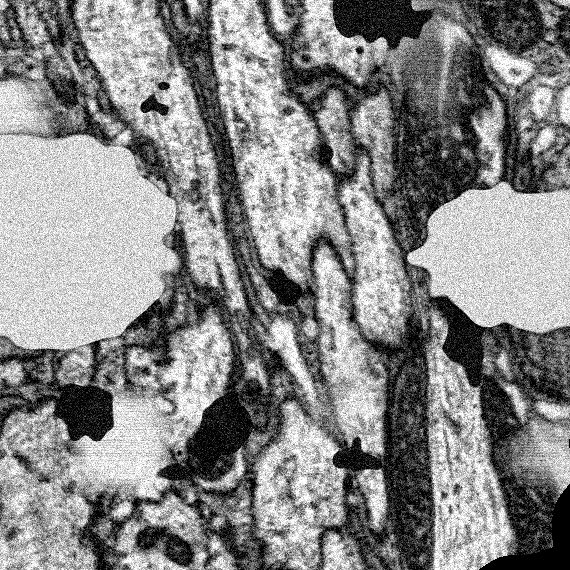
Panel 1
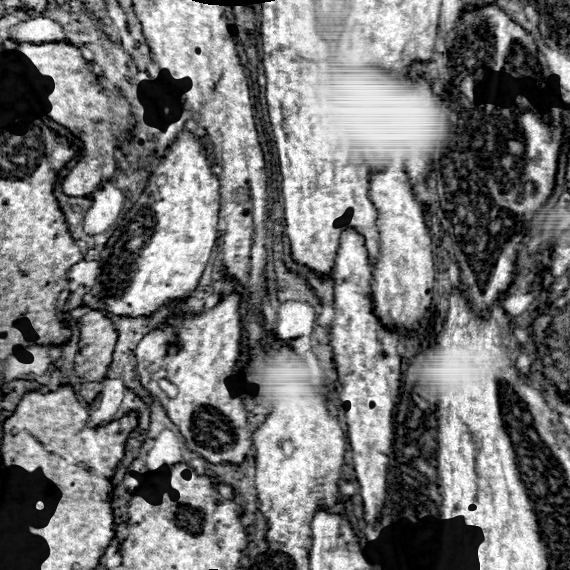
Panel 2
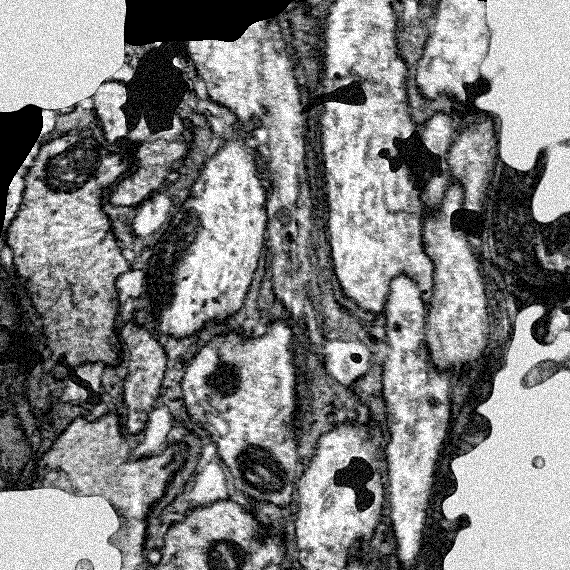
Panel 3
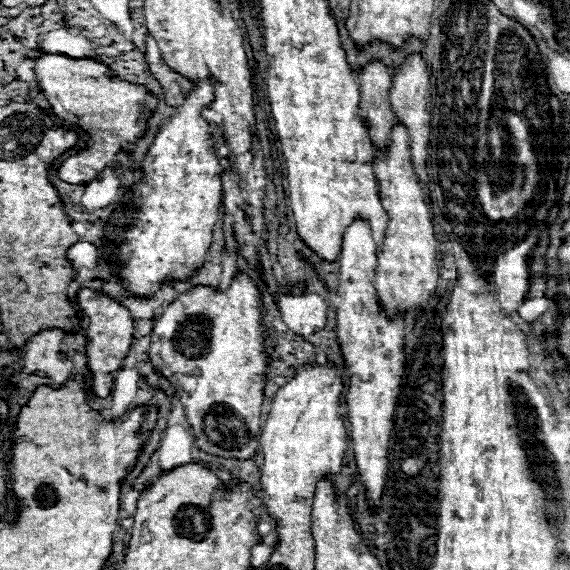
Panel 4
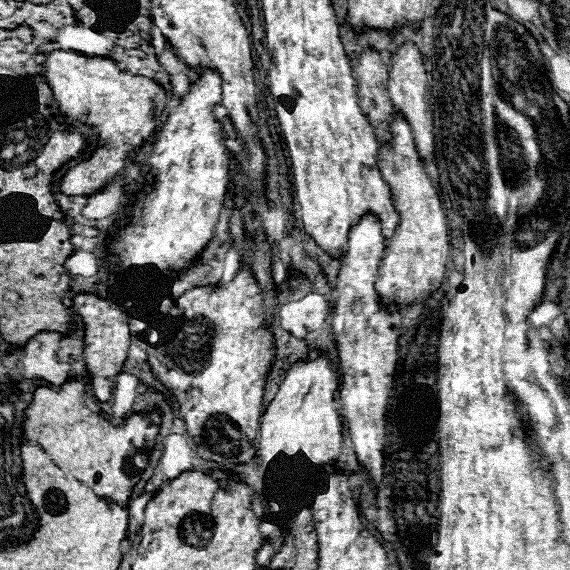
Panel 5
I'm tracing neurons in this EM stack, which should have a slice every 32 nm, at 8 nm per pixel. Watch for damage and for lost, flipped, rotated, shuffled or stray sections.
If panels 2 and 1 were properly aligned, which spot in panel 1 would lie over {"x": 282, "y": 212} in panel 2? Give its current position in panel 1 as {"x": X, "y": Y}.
{"x": 242, "y": 209}

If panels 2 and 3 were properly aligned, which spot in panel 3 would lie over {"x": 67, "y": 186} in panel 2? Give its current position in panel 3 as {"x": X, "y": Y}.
{"x": 111, "y": 196}

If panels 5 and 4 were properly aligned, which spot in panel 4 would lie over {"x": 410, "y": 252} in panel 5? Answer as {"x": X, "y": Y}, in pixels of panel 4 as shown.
{"x": 401, "y": 249}

